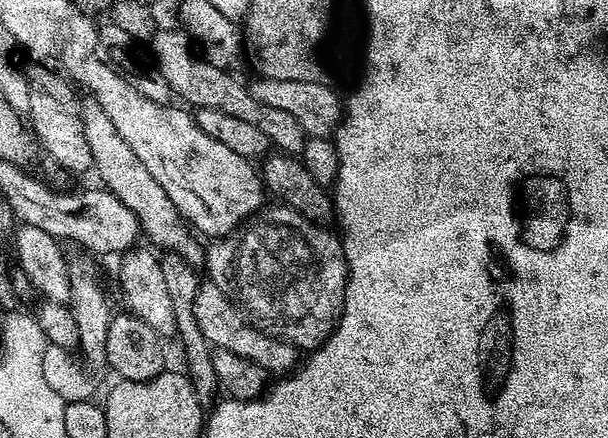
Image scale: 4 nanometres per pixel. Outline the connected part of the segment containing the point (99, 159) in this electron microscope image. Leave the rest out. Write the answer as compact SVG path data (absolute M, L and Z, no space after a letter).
M92 101L83 108L82 124L85 131L87 144L93 153L93 163L95 173L100 174L99 181L110 194L113 194L127 209L134 213L139 223L139 230L153 243L151 246L165 247L165 252L173 255L181 255L187 263L193 265L203 264L206 259L206 251L201 240L190 230L189 224L185 222L180 214L180 210L170 201L166 189L150 177L150 172L146 170L146 165L138 159L134 149L114 129L114 121L106 117L106 113L101 109L100 104Z

